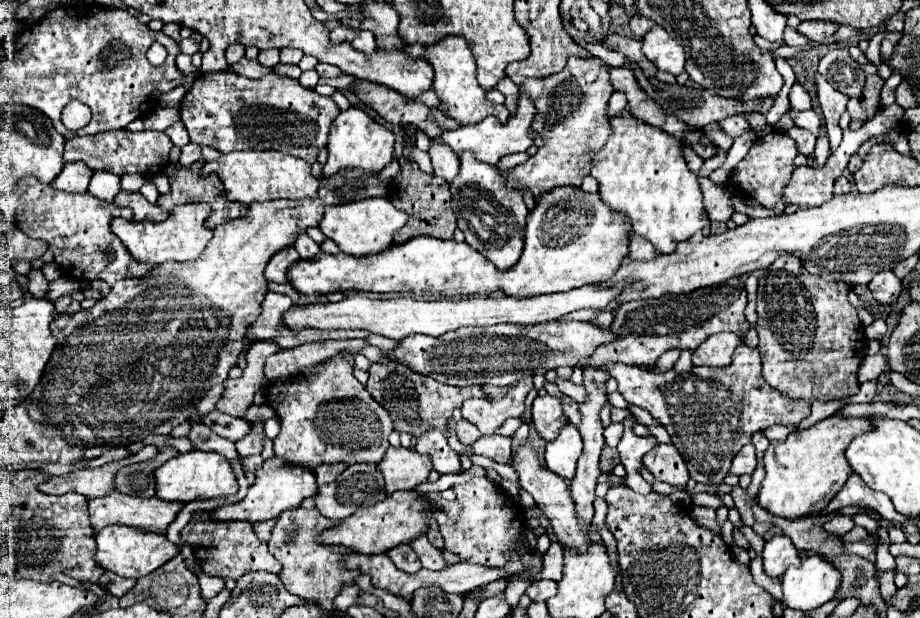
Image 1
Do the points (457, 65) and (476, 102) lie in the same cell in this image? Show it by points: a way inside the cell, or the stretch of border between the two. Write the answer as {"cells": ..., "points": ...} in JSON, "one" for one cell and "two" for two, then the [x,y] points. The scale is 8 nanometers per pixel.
{"cells":"one","points":[[466,96]]}

